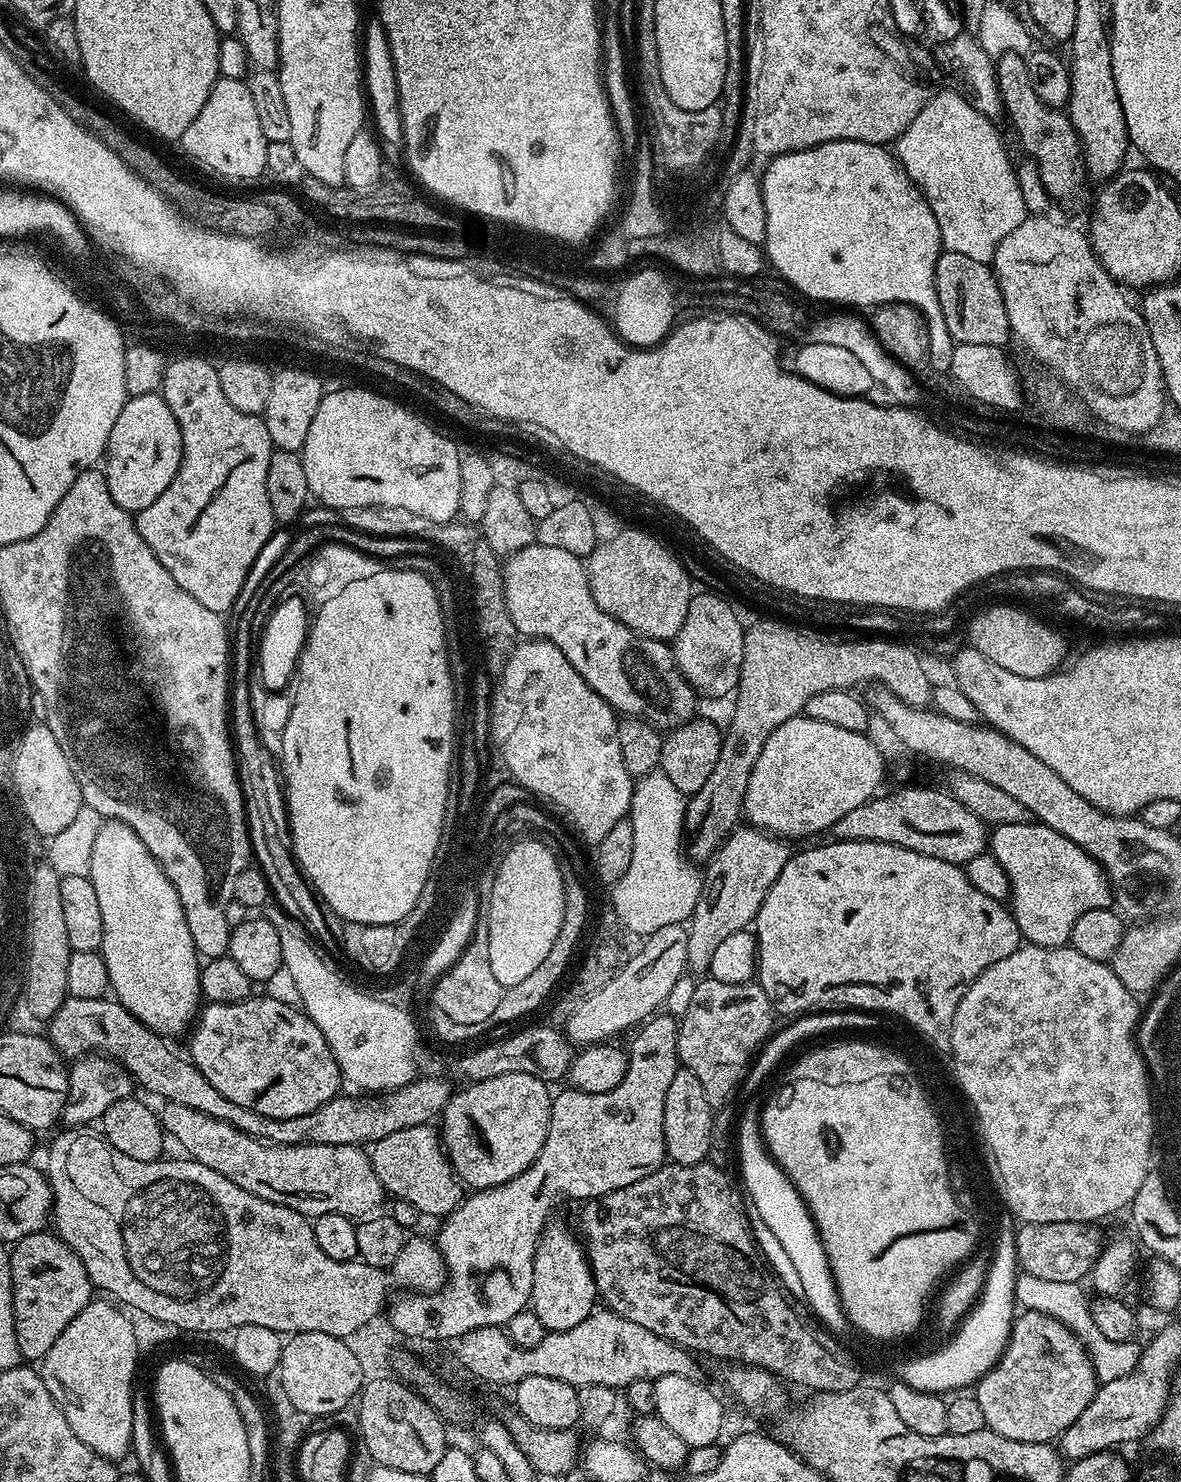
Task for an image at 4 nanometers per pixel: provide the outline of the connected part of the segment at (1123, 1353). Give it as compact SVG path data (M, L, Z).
M1020 1272L1015 1282L1015 1296L1017 1303L1025 1310L1044 1313L1064 1325L1082 1342L1084 1348L1095 1366L1096 1379L1099 1383L1114 1381L1119 1377L1126 1377L1128 1373L1136 1371L1136 1364L1140 1360L1141 1345L1132 1340L1126 1342L1111 1342L1103 1337L1096 1327L1089 1297L1083 1290L1081 1283L1053 1282L1044 1278L1037 1278L1029 1272Z

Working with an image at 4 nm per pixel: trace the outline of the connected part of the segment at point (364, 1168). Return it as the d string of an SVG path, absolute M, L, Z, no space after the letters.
M165 1103L163 1107L162 1123L165 1133L171 1139L173 1136L188 1151L185 1153L191 1159L198 1161L202 1166L210 1166L210 1170L218 1170L222 1178L230 1178L234 1186L242 1186L242 1190L250 1190L250 1194L258 1194L258 1198L266 1198L266 1202L278 1202L309 1218L322 1214L364 1218L375 1213L379 1209L376 1207L386 1200L382 1182L378 1182L378 1174L374 1174L372 1157L363 1147L355 1144L342 1146L265 1144L263 1140L255 1140L250 1134L242 1134L242 1130L230 1126L230 1122L222 1122L218 1118L210 1118L210 1114L202 1114L202 1110L192 1110L190 1106L170 1103Z

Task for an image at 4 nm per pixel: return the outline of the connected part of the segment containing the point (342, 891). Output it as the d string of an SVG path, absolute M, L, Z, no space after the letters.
M393 566L384 576L372 576L372 580L360 580L360 584L352 584L348 592L340 592L324 612L320 612L320 620L310 620L316 628L316 632L308 632L304 648L301 650L299 664L296 666L296 673L300 676L300 696L296 696L296 712L292 712L292 724L288 724L288 736L284 736L284 752L288 752L288 768L282 773L283 783L286 785L286 811L288 822L292 833L292 843L290 845L296 863L302 869L307 881L312 885L317 897L327 907L333 908L342 918L350 922L362 922L363 924L397 924L410 910L414 910L414 904L410 898L416 897L416 880L418 872L422 870L422 864L431 862L435 854L432 847L437 844L437 839L445 830L445 793L446 786L451 782L452 759L452 717L456 713L456 683L452 680L451 662L448 658L448 634L445 632L443 606L440 602L440 594L436 592L435 586L428 574L415 572L412 568L399 568Z

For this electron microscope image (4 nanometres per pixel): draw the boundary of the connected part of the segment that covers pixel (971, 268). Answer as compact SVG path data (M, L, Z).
M941 251L934 270L934 290L938 290L938 306L942 306L942 318L946 318L946 330L956 344L970 346L1007 345L1010 340L1006 302L996 281L996 273L985 262L974 262L966 254Z

